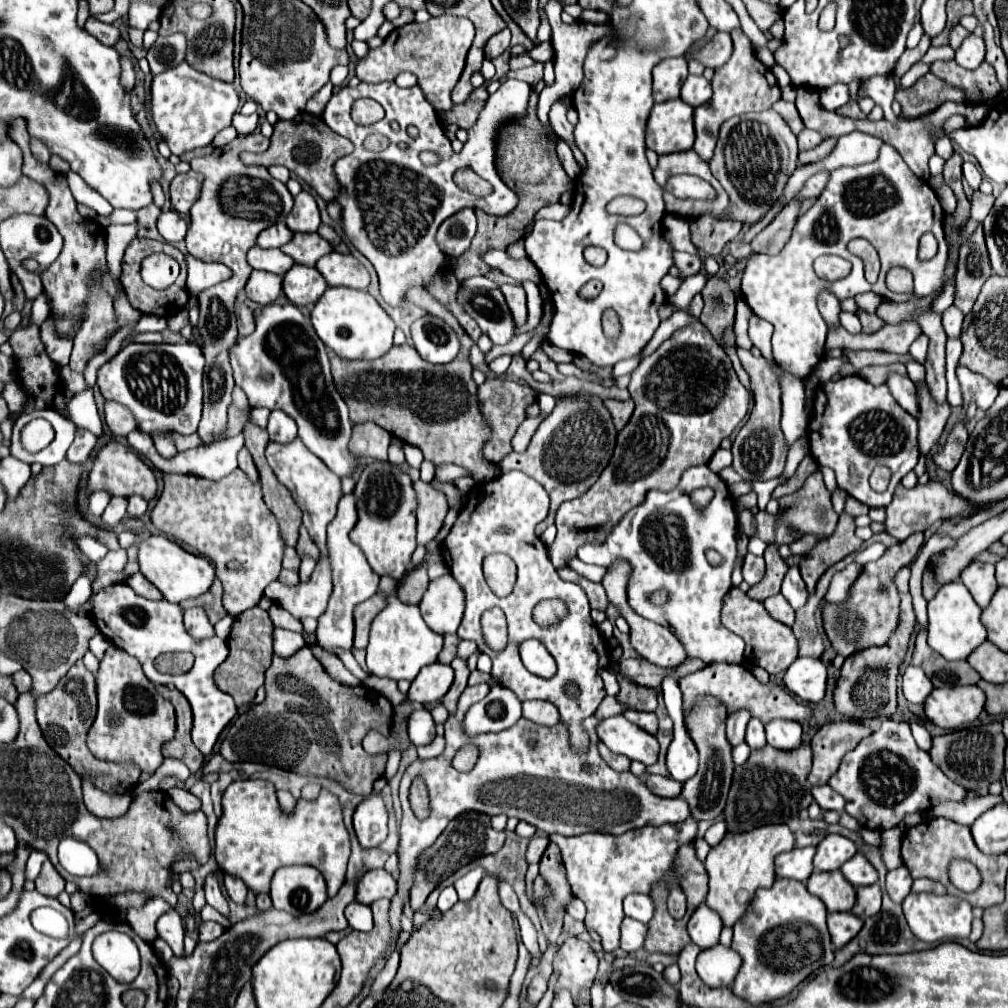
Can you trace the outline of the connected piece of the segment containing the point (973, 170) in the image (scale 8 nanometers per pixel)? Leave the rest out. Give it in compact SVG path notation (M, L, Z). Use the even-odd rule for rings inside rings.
M964 162L962 170L964 170L964 180L970 184L970 188L972 188L972 190L978 190L978 186L980 186L980 182L982 182L980 170L978 170L972 162Z

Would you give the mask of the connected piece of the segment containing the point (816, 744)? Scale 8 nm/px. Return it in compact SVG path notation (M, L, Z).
M828 722L812 738L814 764L808 776L810 784L826 784L838 770L846 752L854 750L862 738L870 736L872 728L862 722Z

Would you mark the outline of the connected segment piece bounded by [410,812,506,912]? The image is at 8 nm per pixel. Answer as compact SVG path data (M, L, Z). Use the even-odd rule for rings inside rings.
M464 812L460 816L456 816L446 830L438 836L438 840L434 842L434 846L430 846L418 860L418 872L416 872L416 880L414 880L414 888L410 892L410 906L412 910L420 910L424 900L428 898L428 894L448 876L452 876L458 868L466 866L468 862L486 856L486 854L496 854L502 844L506 840L504 832L498 832L490 826L490 816L482 814L482 812Z

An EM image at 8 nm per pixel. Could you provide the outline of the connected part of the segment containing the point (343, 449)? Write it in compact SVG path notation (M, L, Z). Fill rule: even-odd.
M288 303L285 305L271 304L255 310L254 320L254 332L252 332L250 336L238 336L238 338L236 338L236 344L230 348L230 364L232 364L232 370L234 370L234 380L236 380L236 384L244 390L252 408L264 406L264 408L268 408L268 410L284 410L290 418L296 420L296 424L298 424L298 436L300 436L300 440L306 444L306 448L308 448L310 452L314 452L314 454L316 454L332 472L336 472L340 478L342 478L342 476L352 476L352 472L354 472L356 466L358 466L358 458L348 450L348 440L350 440L350 432L352 432L352 422L350 422L350 418L348 418L348 406L346 406L346 402L342 400L342 396L338 394L338 390L336 390L336 386L334 386L334 382L332 382L332 376L330 376L330 362L328 362L328 356L326 356L326 346L324 346L324 342L316 336L314 328L312 328L312 324L310 324L310 318L306 318L296 306Z

